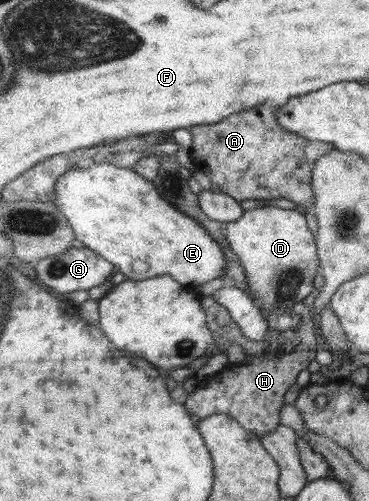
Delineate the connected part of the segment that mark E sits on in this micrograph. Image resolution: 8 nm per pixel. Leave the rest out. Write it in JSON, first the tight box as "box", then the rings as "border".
{"box":[55,163,225,288],"border":[[[94,163],[87,169],[72,167],[56,183],[55,205],[68,219],[75,237],[119,269],[127,280],[142,281],[158,276],[170,276],[175,282],[195,288],[223,278],[225,259],[222,247],[210,233],[192,217],[167,201],[152,181],[111,163]]]}

